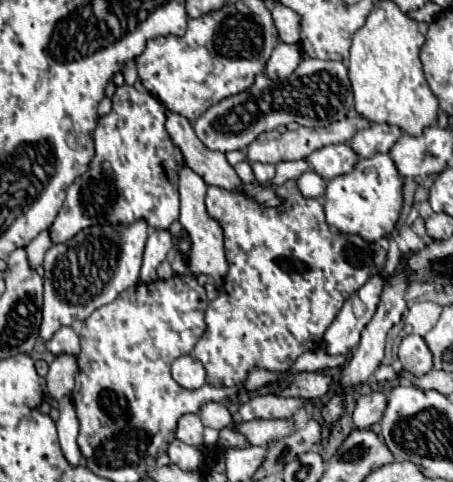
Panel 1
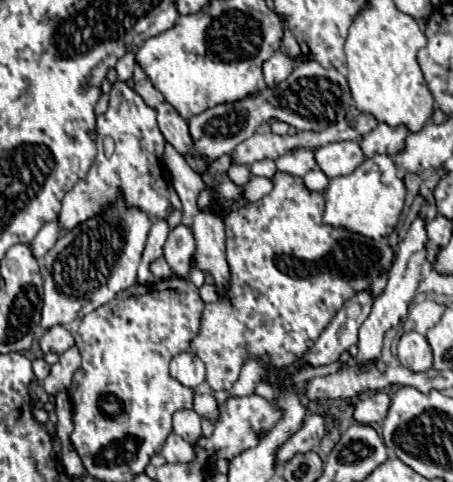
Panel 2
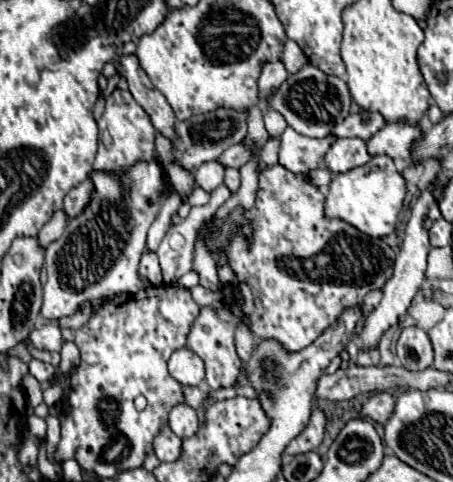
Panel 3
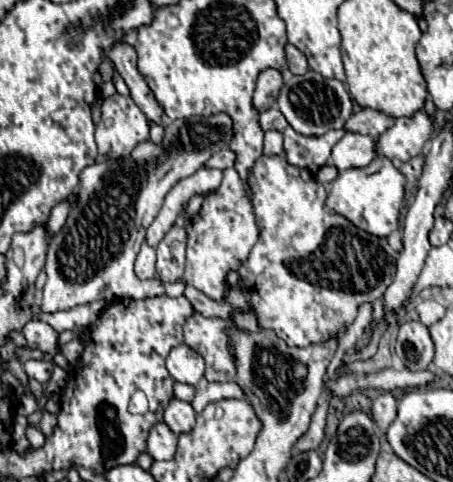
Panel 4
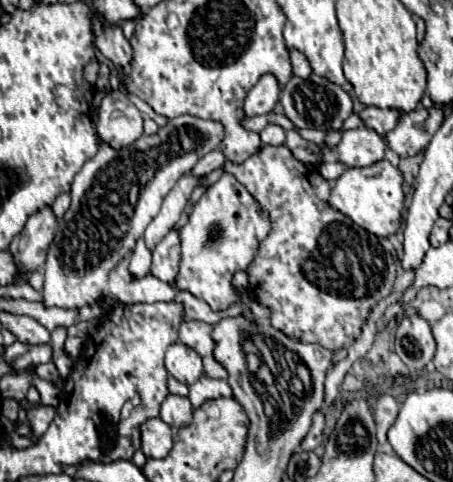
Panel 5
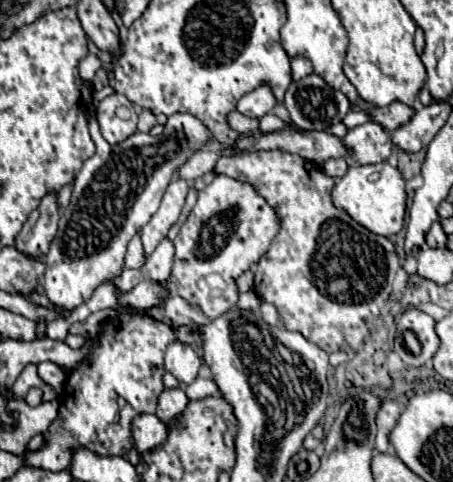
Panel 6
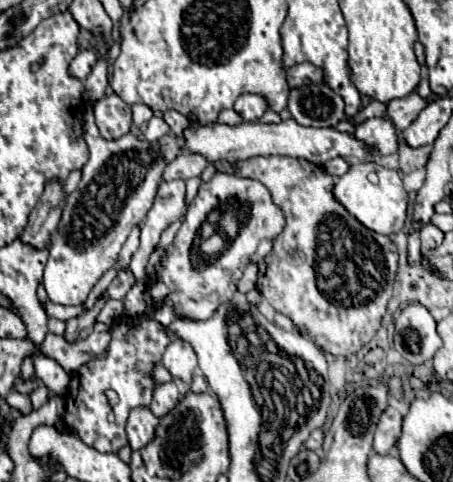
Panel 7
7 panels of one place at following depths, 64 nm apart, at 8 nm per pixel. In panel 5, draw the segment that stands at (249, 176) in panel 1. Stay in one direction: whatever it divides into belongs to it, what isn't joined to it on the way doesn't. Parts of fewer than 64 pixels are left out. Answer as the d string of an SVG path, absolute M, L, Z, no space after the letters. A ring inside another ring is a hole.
M222 174L218 182L204 190L202 198L194 204L186 226L178 230L182 256L176 288L204 300L214 312L226 310L238 300L238 292L232 286L232 276L250 266L268 232L270 218L254 196L234 176Z

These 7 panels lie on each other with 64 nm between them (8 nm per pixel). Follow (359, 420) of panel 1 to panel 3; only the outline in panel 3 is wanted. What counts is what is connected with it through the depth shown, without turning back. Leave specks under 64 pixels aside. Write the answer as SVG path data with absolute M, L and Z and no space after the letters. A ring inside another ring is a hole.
M378 392L370 396L370 400L362 408L362 414L378 424L384 424L392 416L392 412L394 412L394 398L388 392Z

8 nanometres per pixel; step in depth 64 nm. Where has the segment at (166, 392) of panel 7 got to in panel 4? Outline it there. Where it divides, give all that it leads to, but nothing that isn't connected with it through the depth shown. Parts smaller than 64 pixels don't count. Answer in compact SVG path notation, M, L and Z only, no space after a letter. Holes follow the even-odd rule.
M172 398L164 410L164 422L170 426L170 430L174 434L188 432L188 428L192 428L192 424L196 422L196 412L190 406L190 402L182 402L178 398Z

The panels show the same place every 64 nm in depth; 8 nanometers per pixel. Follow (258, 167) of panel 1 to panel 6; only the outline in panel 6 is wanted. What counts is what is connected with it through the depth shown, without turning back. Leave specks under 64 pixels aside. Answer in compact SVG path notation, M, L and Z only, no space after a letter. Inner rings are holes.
M264 114L260 118L260 128L264 128L264 132L272 132L272 128L284 128L284 122L274 114Z

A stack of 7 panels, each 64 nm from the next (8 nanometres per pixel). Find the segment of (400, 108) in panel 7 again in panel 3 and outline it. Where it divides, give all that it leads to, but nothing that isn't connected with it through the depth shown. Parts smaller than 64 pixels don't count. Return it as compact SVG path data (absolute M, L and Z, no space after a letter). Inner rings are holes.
M358 112L358 114L350 114L342 124L338 124L332 134L338 138L362 138L368 140L372 138L382 126L386 124L386 120L378 114L378 112Z

